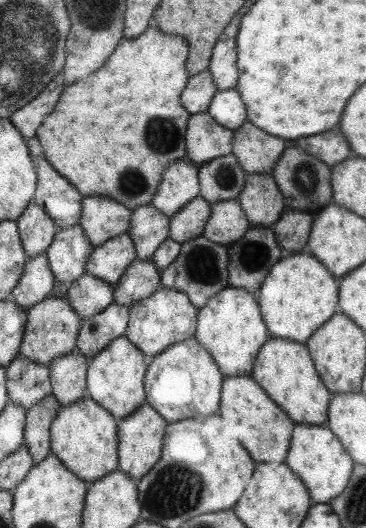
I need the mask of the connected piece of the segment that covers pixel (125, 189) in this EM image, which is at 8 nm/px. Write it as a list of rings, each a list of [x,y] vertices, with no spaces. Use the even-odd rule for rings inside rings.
[[[149,25],[139,36],[133,37],[132,39],[123,37],[117,43],[115,52],[109,56],[109,60],[107,60],[99,70],[95,70],[93,74],[89,74],[89,76],[85,78],[85,82],[83,82],[83,80],[77,80],[75,84],[71,84],[71,86],[67,86],[67,88],[63,90],[63,94],[59,96],[59,102],[55,104],[53,112],[51,112],[47,118],[43,118],[43,124],[37,128],[35,136],[39,139],[39,144],[41,144],[41,148],[43,148],[43,154],[45,158],[47,158],[47,162],[49,162],[63,178],[67,178],[82,197],[93,195],[109,197],[121,203],[121,205],[127,207],[130,211],[141,205],[149,205],[152,202],[164,168],[185,155],[184,134],[187,119],[190,116],[185,108],[183,108],[183,105],[181,105],[181,102],[179,102],[179,94],[181,94],[187,80],[190,78],[187,75],[185,67],[187,54],[187,41],[183,40],[183,37],[165,34],[163,31],[159,31],[157,26]]]

